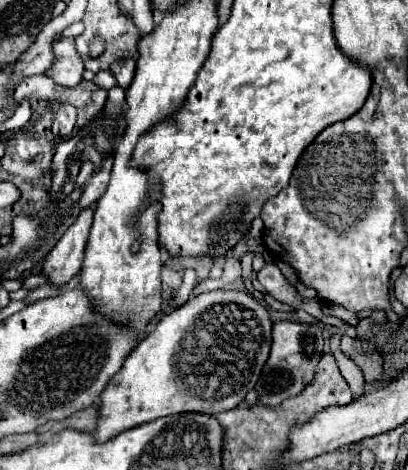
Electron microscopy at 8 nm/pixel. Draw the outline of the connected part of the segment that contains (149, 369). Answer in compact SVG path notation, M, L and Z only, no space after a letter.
M235 289L205 291L169 311L101 393L97 439L107 441L129 427L181 411L217 415L237 407L269 359L271 329L267 309L249 293Z

